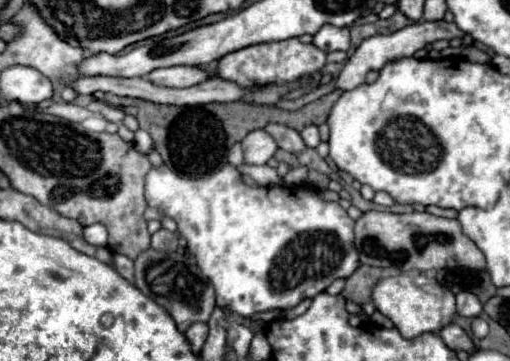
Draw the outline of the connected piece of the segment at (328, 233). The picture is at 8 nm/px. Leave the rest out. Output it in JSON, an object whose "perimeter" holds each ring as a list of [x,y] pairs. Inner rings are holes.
{"perimeter":[[[161,164],[161,166],[151,166],[151,170],[147,172],[145,176],[145,200],[151,208],[163,212],[165,216],[171,216],[175,222],[177,222],[177,228],[179,228],[179,234],[187,238],[187,250],[191,256],[195,256],[197,260],[197,266],[203,270],[203,274],[211,280],[213,288],[215,288],[215,294],[217,294],[217,306],[219,308],[225,308],[225,310],[231,310],[231,312],[237,312],[245,318],[251,318],[255,314],[261,314],[261,312],[267,312],[267,310],[287,310],[287,308],[293,308],[297,306],[303,298],[313,298],[321,292],[327,290],[327,286],[337,280],[337,278],[349,278],[355,268],[359,266],[359,254],[355,250],[355,244],[353,244],[353,226],[355,226],[355,220],[349,218],[349,214],[337,204],[337,202],[327,202],[323,200],[313,188],[309,186],[297,186],[297,188],[289,188],[289,186],[247,186],[243,180],[241,180],[241,172],[233,166],[233,164],[225,164],[223,168],[219,168],[217,172],[211,172],[211,174],[205,174],[201,178],[185,178],[185,176],[179,176],[175,174],[169,166]]]}

